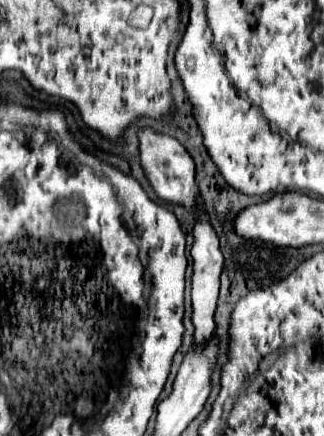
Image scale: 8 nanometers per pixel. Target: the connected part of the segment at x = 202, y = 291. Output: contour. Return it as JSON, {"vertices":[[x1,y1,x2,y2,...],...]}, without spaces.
{"vertices":[[201,210,195,214,197,218,197,224,193,228,193,234,195,234,195,244,193,244,193,260,195,260,195,266,193,266,193,290,191,290,191,298,193,298,193,324,195,324,195,336,193,336,193,348,197,344,203,344,211,332,215,330,215,320,213,320,213,314,215,314,215,304,217,304,217,294,219,294,219,274,221,274,221,268,223,268,223,256,221,256,221,250,219,250,219,240,213,232,213,228,209,226,209,220,207,220,207,214]]}

